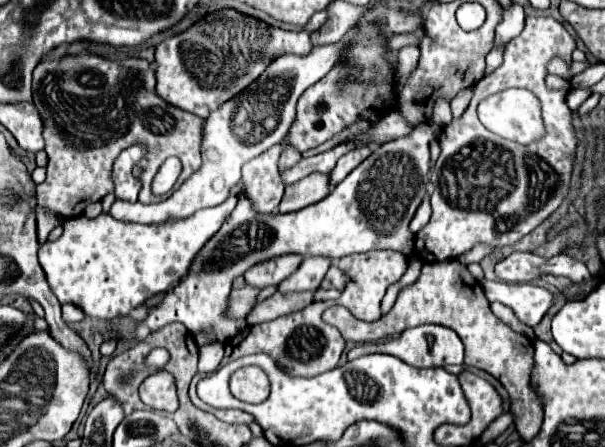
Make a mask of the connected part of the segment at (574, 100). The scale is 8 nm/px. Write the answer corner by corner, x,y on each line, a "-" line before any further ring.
571,90
571,94
567,96
567,106
577,112
577,108
589,98
589,90

